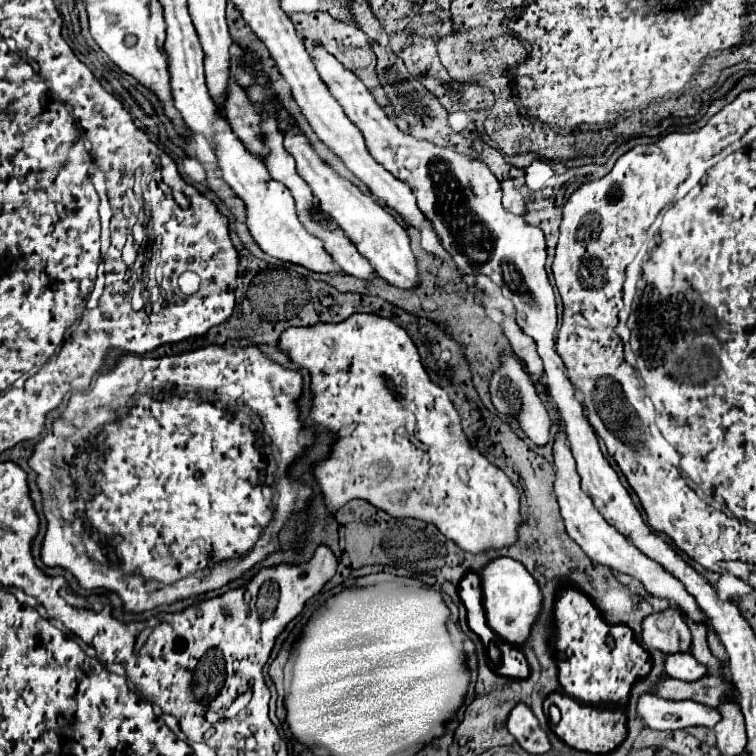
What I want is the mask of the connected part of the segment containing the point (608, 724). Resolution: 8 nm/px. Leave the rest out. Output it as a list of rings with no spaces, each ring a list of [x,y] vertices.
[[[551,693],[549,695],[549,705],[557,705],[561,711],[561,721],[557,725],[551,725],[553,733],[565,741],[569,747],[577,751],[587,751],[587,753],[611,753],[615,751],[627,737],[627,719],[621,709],[613,707],[591,707],[581,701],[575,701],[573,697],[567,697],[565,693]]]

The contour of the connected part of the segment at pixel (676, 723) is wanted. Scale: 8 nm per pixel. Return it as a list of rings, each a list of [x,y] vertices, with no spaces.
[[[643,695],[637,711],[651,729],[687,729],[687,727],[713,727],[721,721],[721,713],[713,707],[695,701],[669,701],[657,695]]]

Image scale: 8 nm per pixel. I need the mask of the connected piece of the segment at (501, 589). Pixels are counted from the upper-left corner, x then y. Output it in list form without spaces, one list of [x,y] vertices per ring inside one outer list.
[[[499,557],[487,565],[481,573],[483,579],[483,605],[489,627],[501,637],[501,641],[523,647],[531,635],[531,627],[537,621],[541,609],[543,609],[543,593],[539,583],[531,577],[531,573],[515,559]]]

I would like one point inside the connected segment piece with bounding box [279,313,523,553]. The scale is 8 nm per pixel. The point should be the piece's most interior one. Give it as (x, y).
(402, 448)

